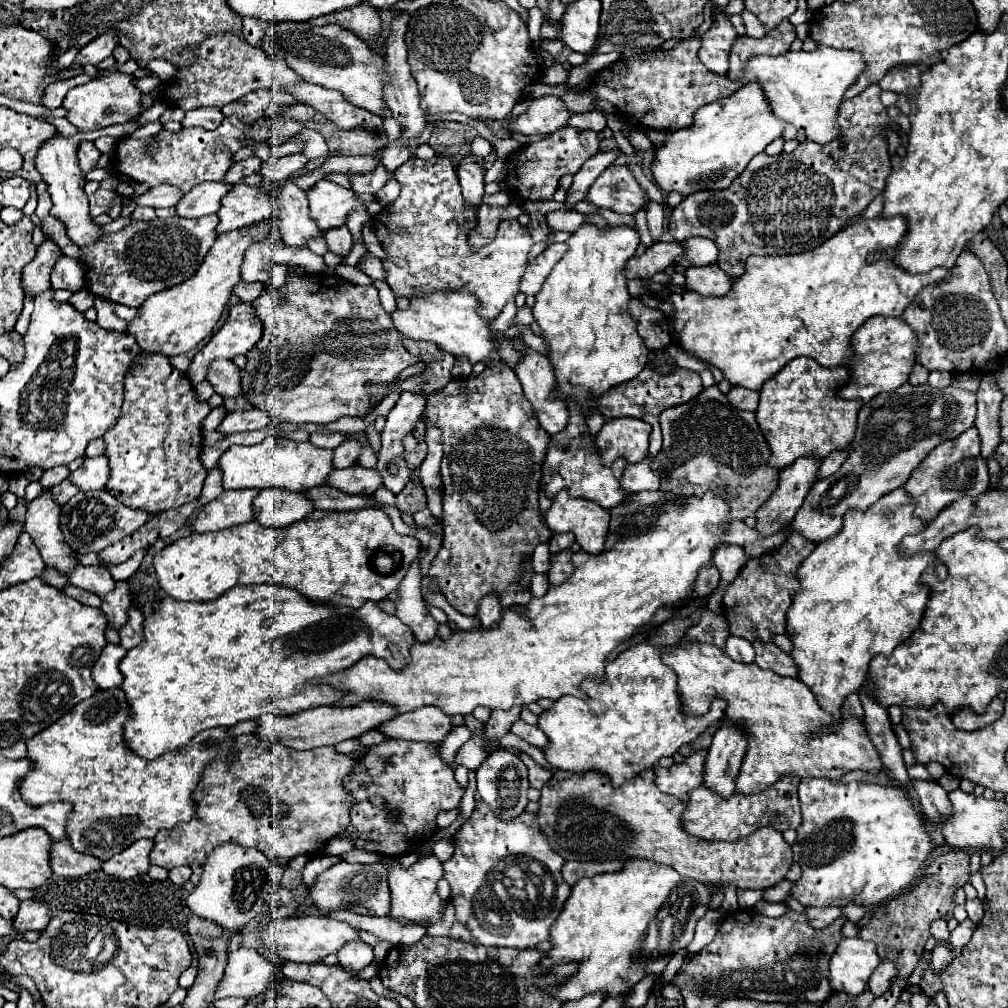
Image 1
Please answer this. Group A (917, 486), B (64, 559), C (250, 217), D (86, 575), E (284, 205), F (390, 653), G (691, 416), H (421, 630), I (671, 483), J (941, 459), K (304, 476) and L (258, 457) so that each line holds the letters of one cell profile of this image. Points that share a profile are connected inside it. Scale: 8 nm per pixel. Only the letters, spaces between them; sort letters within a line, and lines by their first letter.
A J
B
C
D
E
F
G I
H
K L

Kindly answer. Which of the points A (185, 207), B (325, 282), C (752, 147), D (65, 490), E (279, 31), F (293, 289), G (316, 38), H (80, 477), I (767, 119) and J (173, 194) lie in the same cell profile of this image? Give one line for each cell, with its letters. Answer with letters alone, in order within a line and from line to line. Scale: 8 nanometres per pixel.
A
B F
C I
D
E G
H
J

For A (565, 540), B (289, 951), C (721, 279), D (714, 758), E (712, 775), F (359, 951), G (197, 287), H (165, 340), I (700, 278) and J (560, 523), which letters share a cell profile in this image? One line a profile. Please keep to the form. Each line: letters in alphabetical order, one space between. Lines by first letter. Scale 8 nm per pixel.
A
B
C I
D E
F
G H
J

